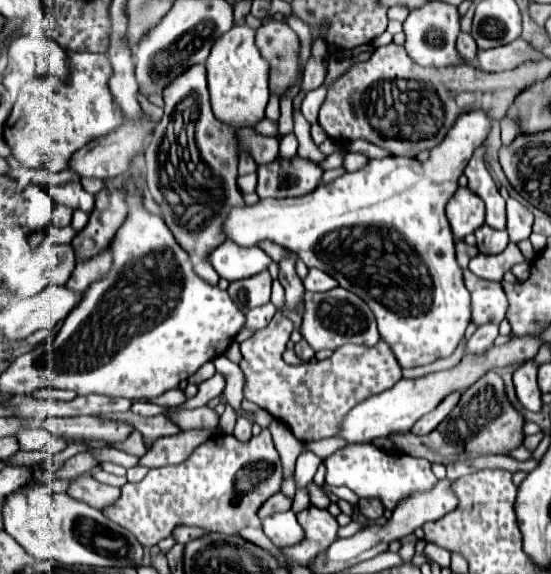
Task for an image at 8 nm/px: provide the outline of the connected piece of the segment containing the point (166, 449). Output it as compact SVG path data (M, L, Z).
M187 430L175 436L167 436L167 438L159 438L153 448L149 448L149 452L141 458L141 466L147 468L157 468L157 466L165 466L165 464L179 464L181 460L189 458L189 454L203 444L207 438L211 436L211 430Z

